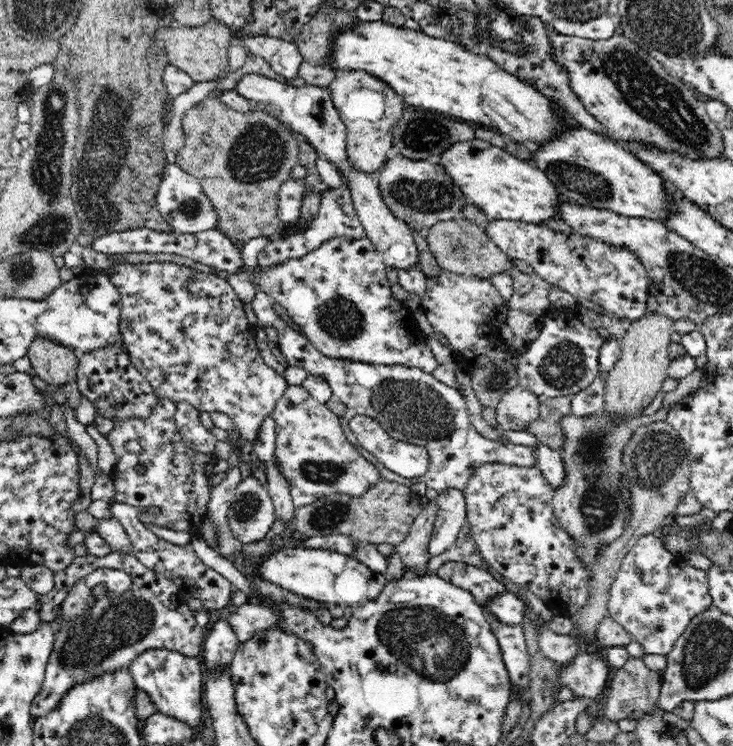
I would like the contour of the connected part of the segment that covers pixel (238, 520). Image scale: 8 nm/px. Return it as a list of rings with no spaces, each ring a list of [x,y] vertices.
[[[254,473],[240,481],[228,510],[228,525],[242,544],[268,536],[275,521],[274,503]]]

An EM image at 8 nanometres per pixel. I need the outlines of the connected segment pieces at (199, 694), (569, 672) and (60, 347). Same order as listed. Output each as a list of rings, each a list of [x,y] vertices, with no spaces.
[[[147,649],[128,666],[137,682],[138,690],[143,691],[153,700],[156,713],[173,716],[176,720],[188,721],[192,727],[203,726],[202,707],[205,687],[204,667],[200,658],[190,658],[165,649]]]
[[[582,653],[570,661],[568,666],[564,666],[564,670],[560,672],[560,681],[562,685],[570,688],[576,698],[592,698],[598,697],[603,689],[608,685],[609,663],[604,661],[602,654]]]
[[[39,335],[31,341],[27,356],[33,372],[53,388],[77,380],[79,359],[69,345]]]

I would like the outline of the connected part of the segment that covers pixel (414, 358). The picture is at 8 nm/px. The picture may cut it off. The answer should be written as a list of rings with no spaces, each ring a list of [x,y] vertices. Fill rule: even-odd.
[[[367,236],[331,237],[298,259],[284,261],[283,264],[268,268],[258,266],[253,282],[257,292],[263,292],[286,308],[291,325],[305,334],[312,345],[331,360],[349,359],[386,366],[400,364],[432,374],[438,368],[438,362],[430,347],[426,345],[425,337],[417,331],[413,312],[405,307],[404,302],[398,301],[390,290],[386,267],[382,256]]]

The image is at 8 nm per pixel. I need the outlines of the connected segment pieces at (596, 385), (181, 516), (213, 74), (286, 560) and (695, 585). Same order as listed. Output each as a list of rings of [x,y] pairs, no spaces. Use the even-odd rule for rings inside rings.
[[[606,372],[598,376],[584,390],[571,397],[571,413],[576,417],[588,417],[601,413],[604,408]]]
[[[159,399],[150,417],[128,418],[115,423],[107,436],[117,460],[110,472],[111,484],[115,486],[116,501],[138,507],[138,519],[142,523],[171,527],[176,532],[188,530],[193,541],[201,541],[200,530],[208,517],[207,504],[212,488],[210,479],[215,477],[212,470],[217,458],[188,448],[175,426],[174,417],[175,404],[170,399]],[[128,440],[138,440],[142,447],[139,455],[125,447]],[[138,464],[146,468],[144,474],[136,471]],[[195,472],[202,472],[202,476],[193,478]],[[150,507],[158,507],[160,512],[147,512]]]
[[[212,18],[199,27],[188,27],[180,24],[162,26],[154,32],[160,39],[162,50],[166,53],[169,64],[177,66],[182,72],[191,76],[195,83],[220,82],[229,72],[229,46],[233,36],[226,26]]]
[[[295,547],[282,549],[260,564],[258,574],[290,592],[309,597],[320,604],[355,607],[374,600],[386,586],[387,580],[380,572],[362,564],[353,556],[332,549]]]
[[[642,535],[622,558],[608,592],[608,617],[642,645],[644,655],[665,656],[672,652],[686,627],[714,607],[708,572],[692,566],[676,566],[674,554],[670,554],[662,543],[660,536]]]

